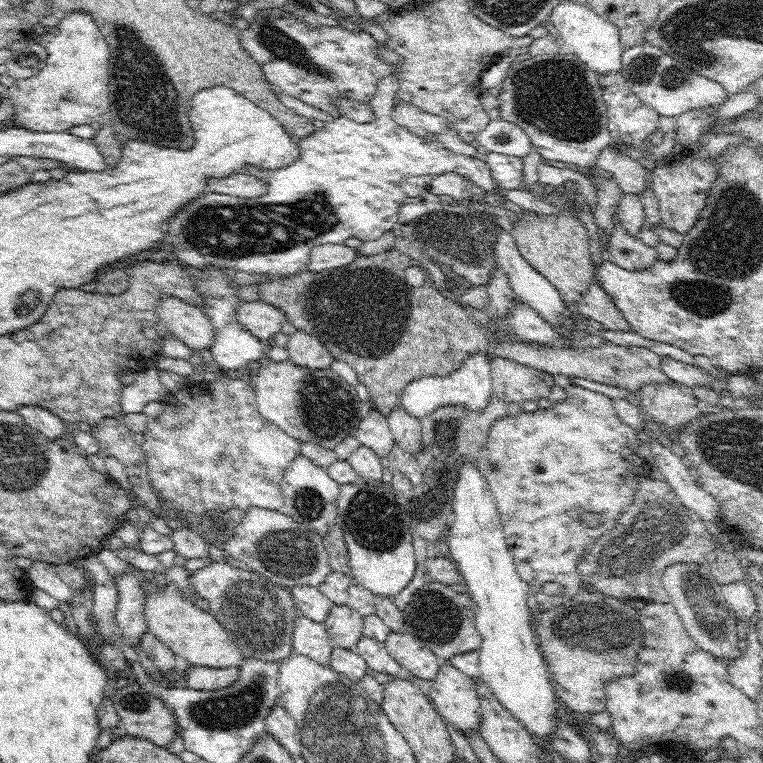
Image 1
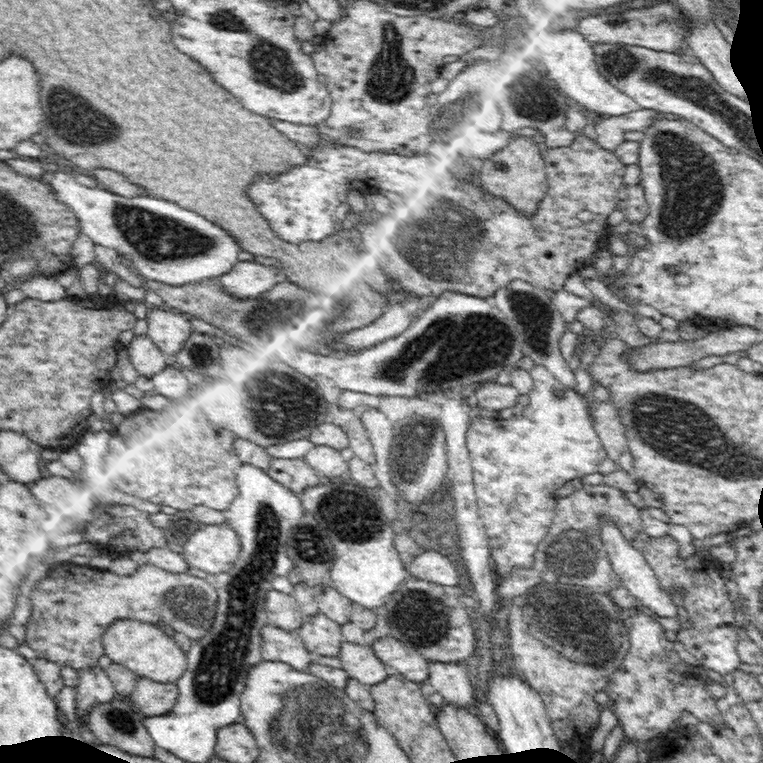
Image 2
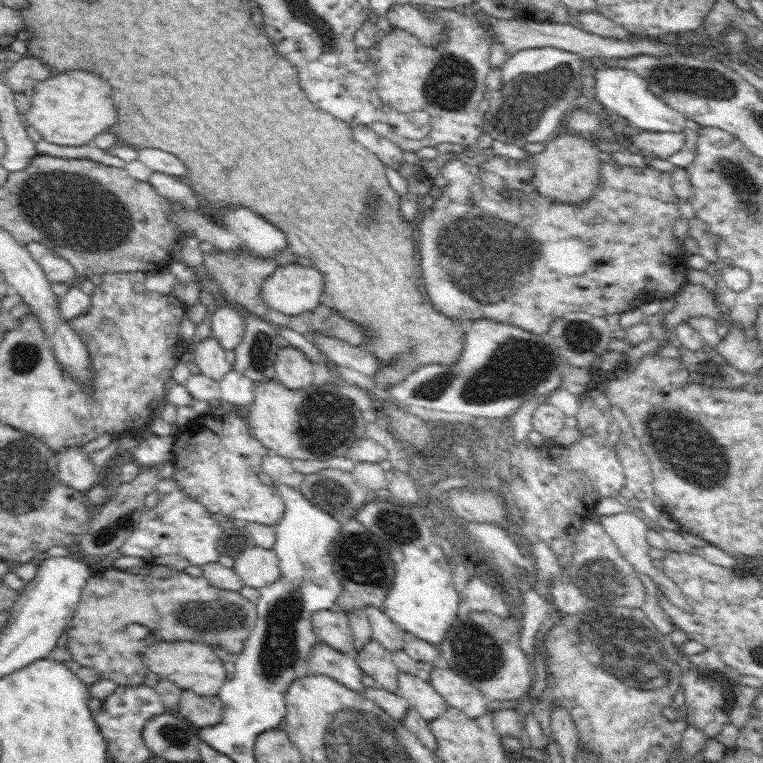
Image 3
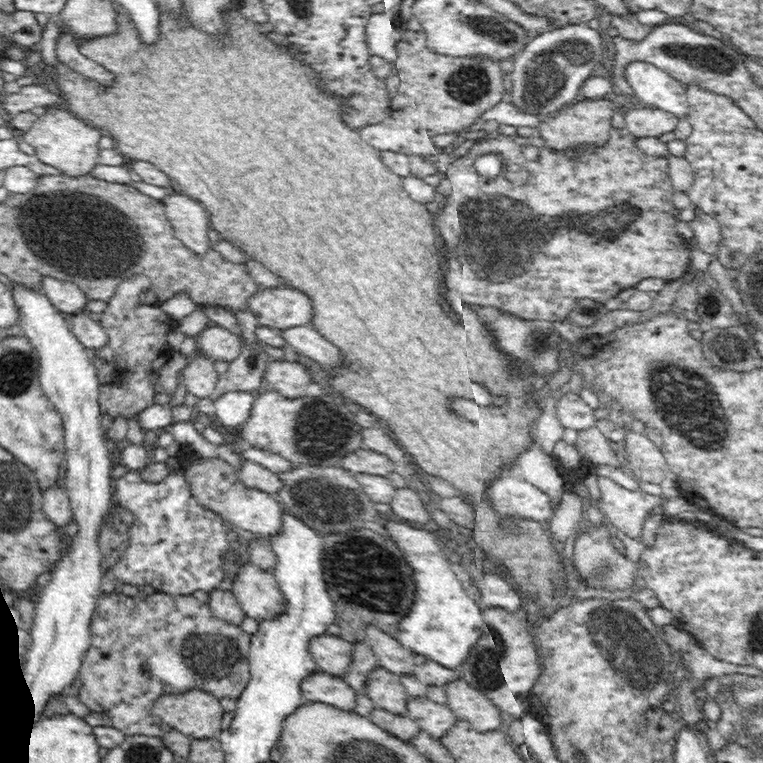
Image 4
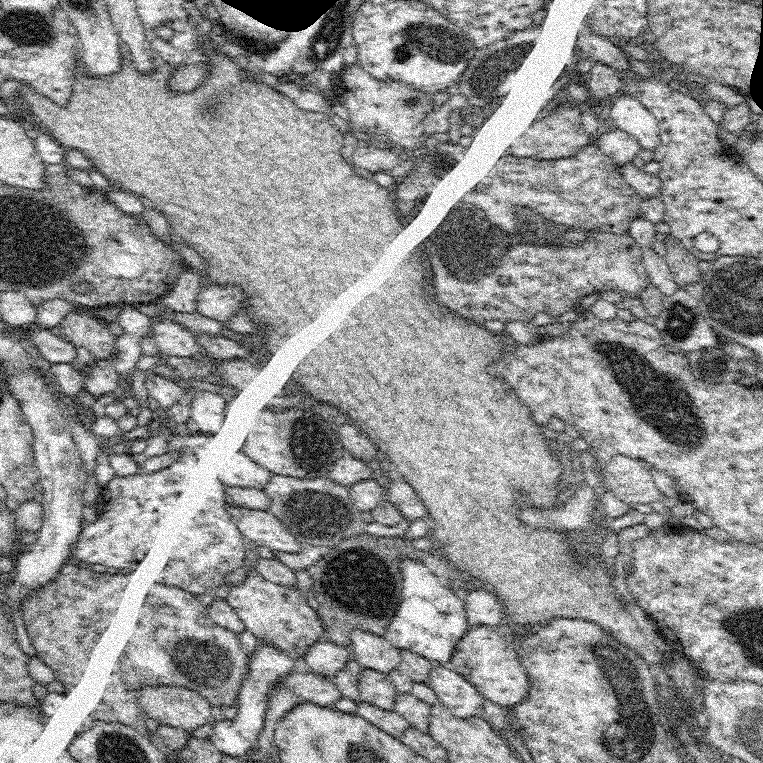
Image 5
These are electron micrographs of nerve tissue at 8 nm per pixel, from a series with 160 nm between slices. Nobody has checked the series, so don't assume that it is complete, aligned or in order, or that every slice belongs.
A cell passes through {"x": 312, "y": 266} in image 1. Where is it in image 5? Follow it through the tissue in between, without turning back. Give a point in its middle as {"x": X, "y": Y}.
{"x": 218, "y": 302}

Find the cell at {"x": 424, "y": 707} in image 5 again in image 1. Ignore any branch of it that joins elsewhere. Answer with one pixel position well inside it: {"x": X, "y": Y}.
{"x": 375, "y": 653}

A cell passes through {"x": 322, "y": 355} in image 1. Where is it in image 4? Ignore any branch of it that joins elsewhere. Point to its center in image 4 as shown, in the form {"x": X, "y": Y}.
{"x": 289, "y": 379}

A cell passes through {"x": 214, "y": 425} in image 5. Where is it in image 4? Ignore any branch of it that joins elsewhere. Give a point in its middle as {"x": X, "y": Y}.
{"x": 233, "y": 408}

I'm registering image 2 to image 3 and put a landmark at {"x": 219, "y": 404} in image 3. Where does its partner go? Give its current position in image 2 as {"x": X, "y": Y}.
{"x": 162, "y": 412}

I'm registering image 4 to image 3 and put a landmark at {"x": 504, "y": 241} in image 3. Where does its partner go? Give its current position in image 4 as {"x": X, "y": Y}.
{"x": 511, "y": 220}

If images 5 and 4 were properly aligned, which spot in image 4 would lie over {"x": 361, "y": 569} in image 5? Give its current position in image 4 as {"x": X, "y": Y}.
{"x": 378, "y": 572}

